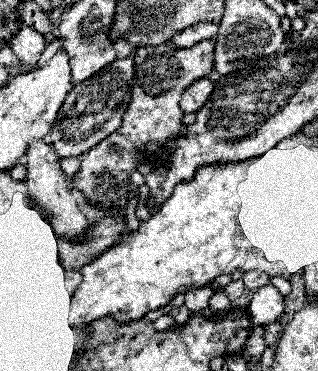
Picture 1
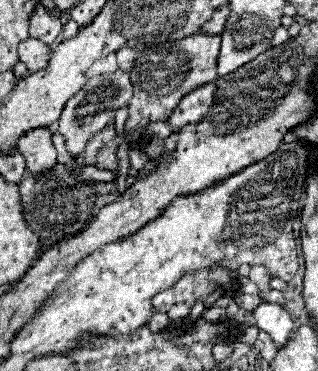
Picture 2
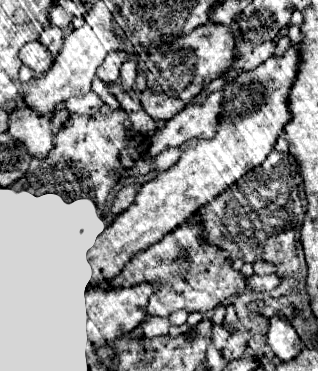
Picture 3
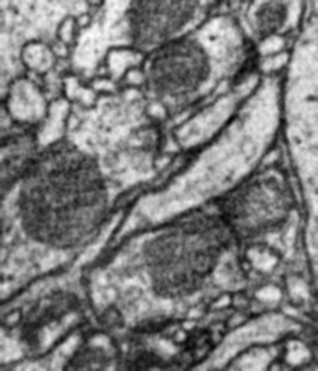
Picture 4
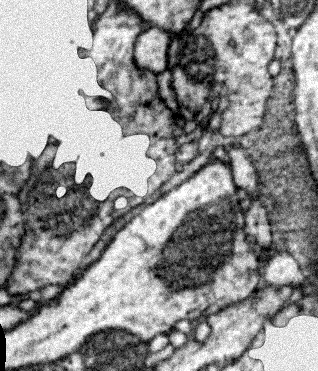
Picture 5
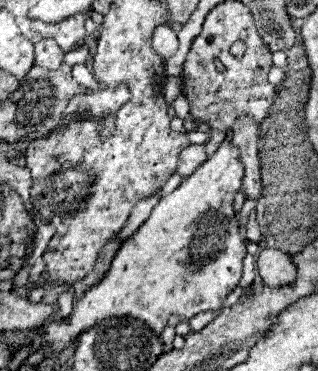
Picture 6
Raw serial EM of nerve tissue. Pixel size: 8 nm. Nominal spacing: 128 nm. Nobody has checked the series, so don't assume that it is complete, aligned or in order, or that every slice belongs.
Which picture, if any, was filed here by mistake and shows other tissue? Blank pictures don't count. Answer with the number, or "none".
none

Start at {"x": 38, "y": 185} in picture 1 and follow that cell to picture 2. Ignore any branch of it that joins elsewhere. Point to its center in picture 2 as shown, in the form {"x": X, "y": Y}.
{"x": 37, "y": 147}

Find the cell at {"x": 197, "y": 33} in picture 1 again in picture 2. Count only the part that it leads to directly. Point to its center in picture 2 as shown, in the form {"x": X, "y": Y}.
{"x": 214, "y": 26}

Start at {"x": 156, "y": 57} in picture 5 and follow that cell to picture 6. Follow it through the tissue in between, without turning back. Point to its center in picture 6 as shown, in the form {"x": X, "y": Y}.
{"x": 165, "y": 42}

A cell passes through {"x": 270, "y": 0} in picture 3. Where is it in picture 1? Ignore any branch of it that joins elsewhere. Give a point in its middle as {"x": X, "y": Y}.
{"x": 251, "y": 31}

